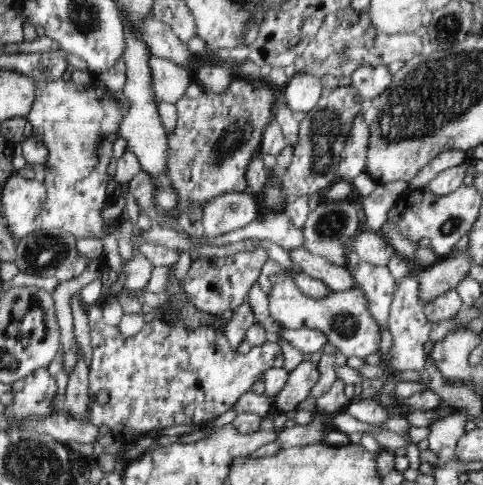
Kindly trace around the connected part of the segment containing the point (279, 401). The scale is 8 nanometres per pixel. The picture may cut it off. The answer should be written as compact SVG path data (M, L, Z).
M305 358L296 369L289 372L286 387L276 397L275 407L277 411L288 413L294 411L314 388L319 381L320 371L317 363Z

